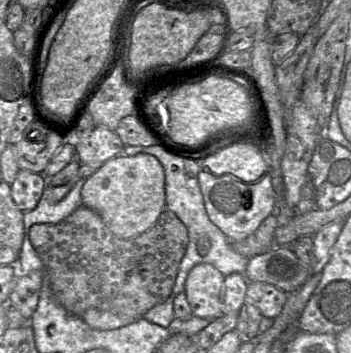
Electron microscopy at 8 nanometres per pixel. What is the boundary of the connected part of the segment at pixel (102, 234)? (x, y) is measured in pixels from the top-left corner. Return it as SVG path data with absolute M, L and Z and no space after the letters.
M81 205L57 224L41 223L30 227L29 238L43 262L53 296L72 315L81 317L89 308L111 311L139 320L154 306L171 295L179 266L187 250L189 237L184 223L165 206L156 223L132 239L115 236L94 210Z

